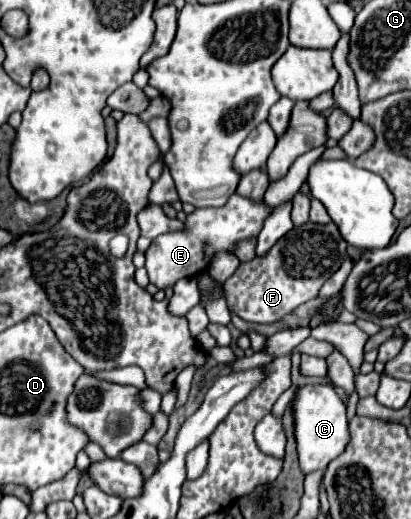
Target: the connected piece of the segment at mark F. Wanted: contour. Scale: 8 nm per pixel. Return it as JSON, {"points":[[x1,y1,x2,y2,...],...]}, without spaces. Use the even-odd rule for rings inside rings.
{"points":[[306,222,304,226,292,228,284,238,280,238,272,250,250,262,238,266,238,270,222,284,228,310,240,316,242,320,270,324,282,320,300,304,318,296,324,278,328,280,346,258,346,242,336,230,336,224,314,224],[320,272,320,274,314,274]]}

